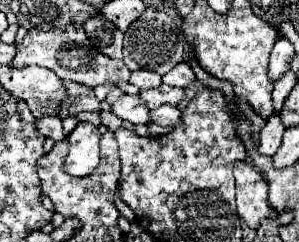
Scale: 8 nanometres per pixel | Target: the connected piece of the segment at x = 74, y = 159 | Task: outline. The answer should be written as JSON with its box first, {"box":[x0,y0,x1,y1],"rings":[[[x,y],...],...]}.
{"box":[63,121,99,177],"rings":[[[81,121],[67,139],[71,143],[71,149],[65,157],[63,169],[75,177],[91,175],[93,169],[99,165],[99,129],[93,123]]]}

